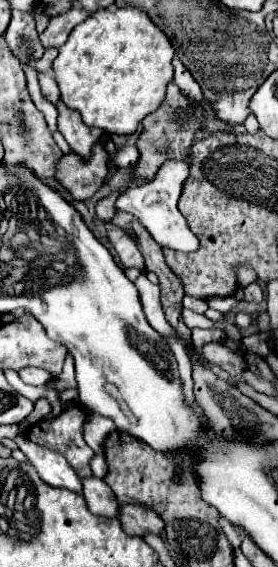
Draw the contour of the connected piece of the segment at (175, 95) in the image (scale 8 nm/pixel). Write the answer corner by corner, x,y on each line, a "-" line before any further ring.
171,82
167,86
167,96
165,96
163,104
155,112
145,116
141,124
143,124
143,132
137,138
139,162
133,168
133,176
135,176
135,180
145,182
145,180
151,180
151,176
155,176
155,172
159,170
159,164
163,164
171,156
175,156
179,160
189,156
189,148
195,142
195,132
201,132
201,128
205,124
203,106
193,104
193,100
183,96
179,86
175,82

